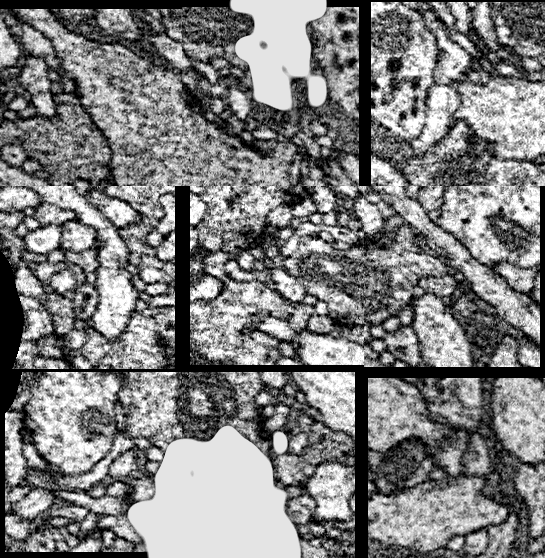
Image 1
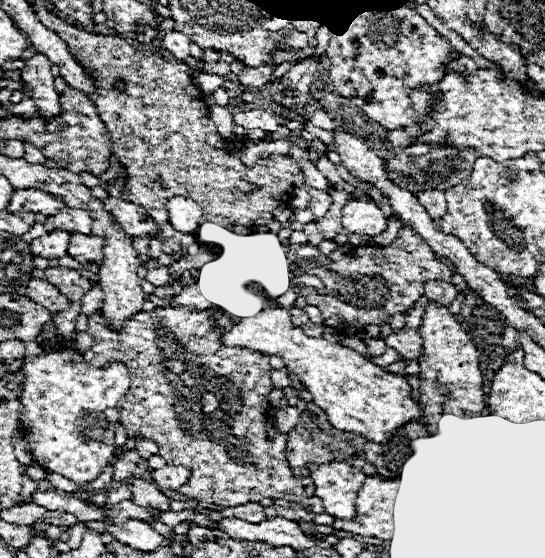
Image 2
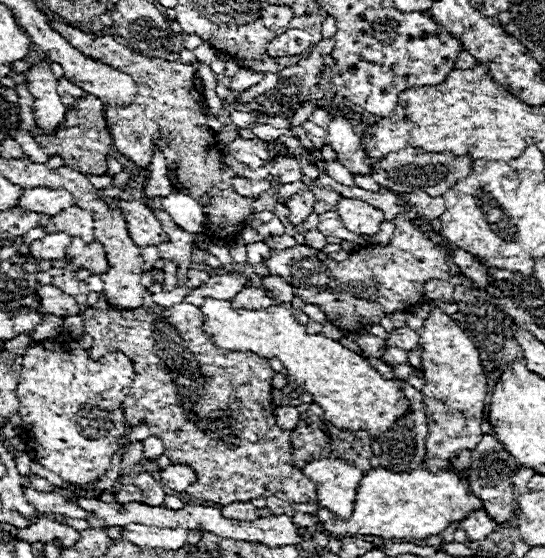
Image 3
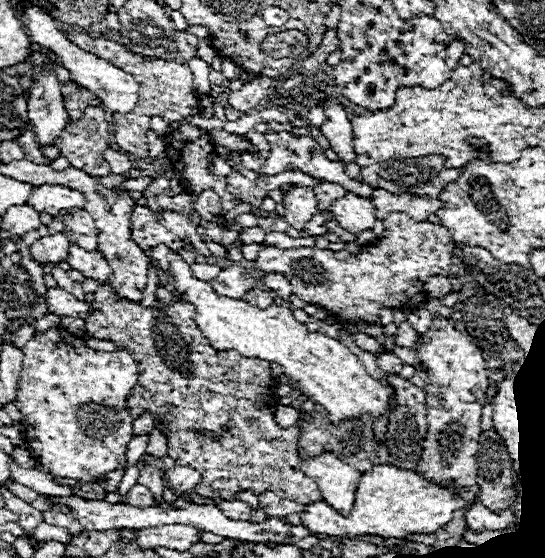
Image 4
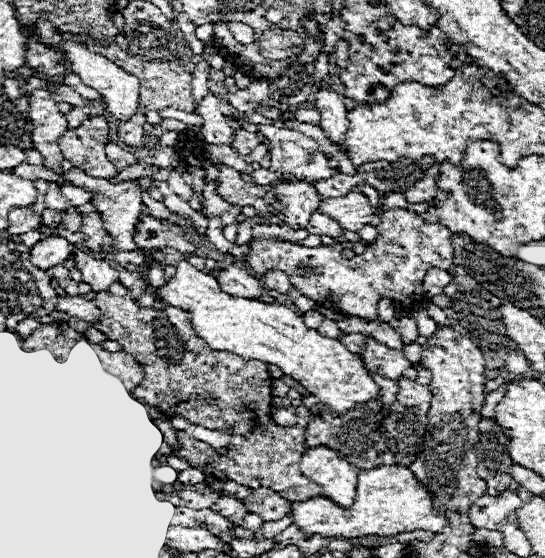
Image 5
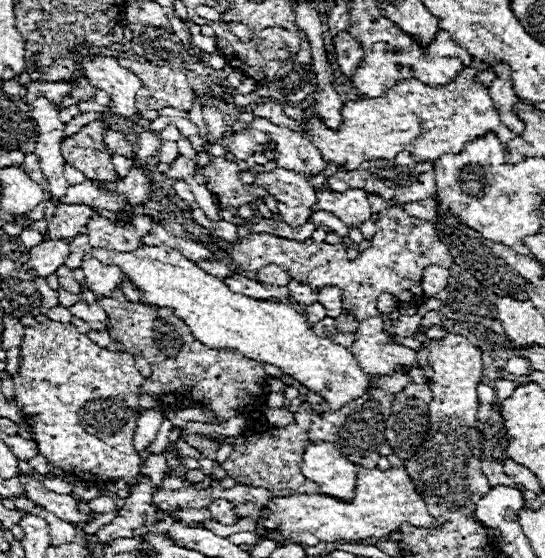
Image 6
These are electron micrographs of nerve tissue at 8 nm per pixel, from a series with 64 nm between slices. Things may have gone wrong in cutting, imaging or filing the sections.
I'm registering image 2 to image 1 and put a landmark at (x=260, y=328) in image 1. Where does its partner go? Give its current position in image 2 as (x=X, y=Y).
(x=252, y=336)

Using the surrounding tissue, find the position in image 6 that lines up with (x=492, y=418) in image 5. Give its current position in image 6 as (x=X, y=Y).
(x=492, y=418)

